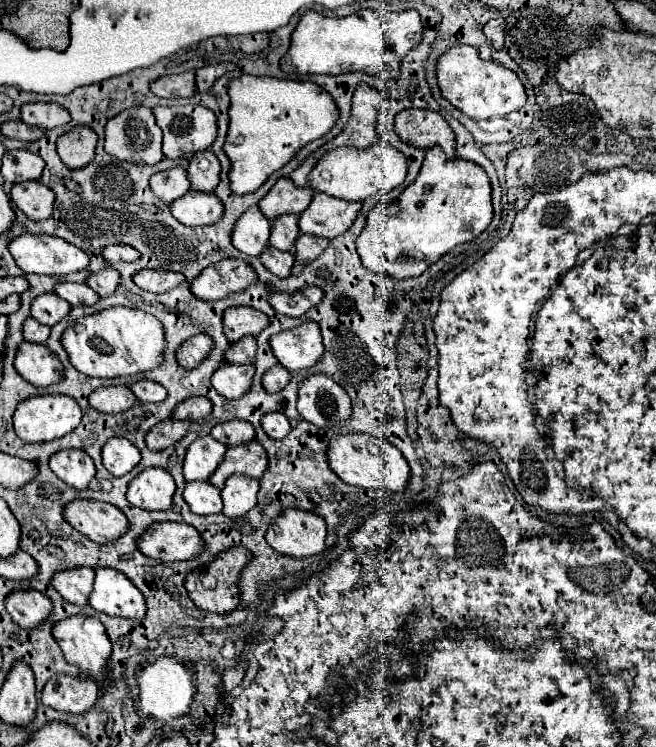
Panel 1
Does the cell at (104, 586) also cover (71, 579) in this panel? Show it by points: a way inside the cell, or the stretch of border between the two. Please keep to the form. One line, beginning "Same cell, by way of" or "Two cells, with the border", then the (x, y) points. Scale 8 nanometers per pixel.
Two cells, with the border (89, 605), (89, 597), (92, 593), (94, 582), (96, 579), (95, 569)

